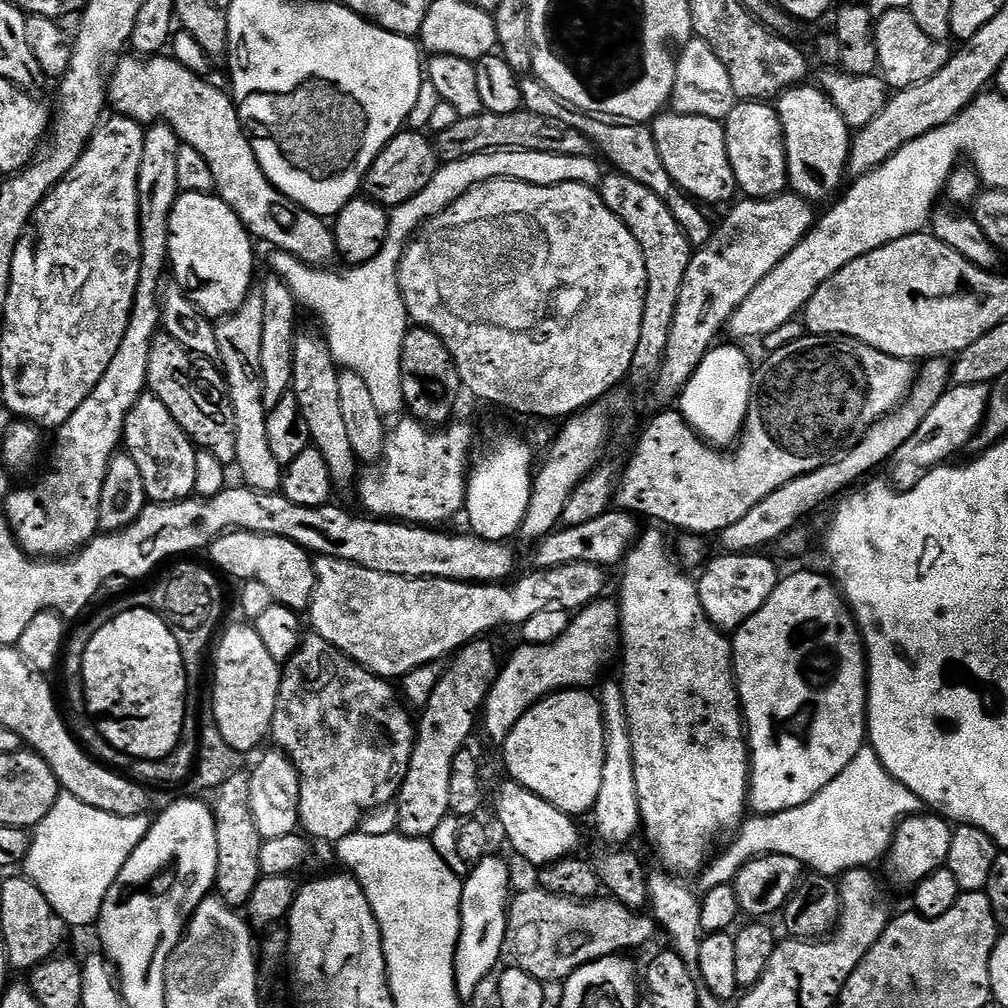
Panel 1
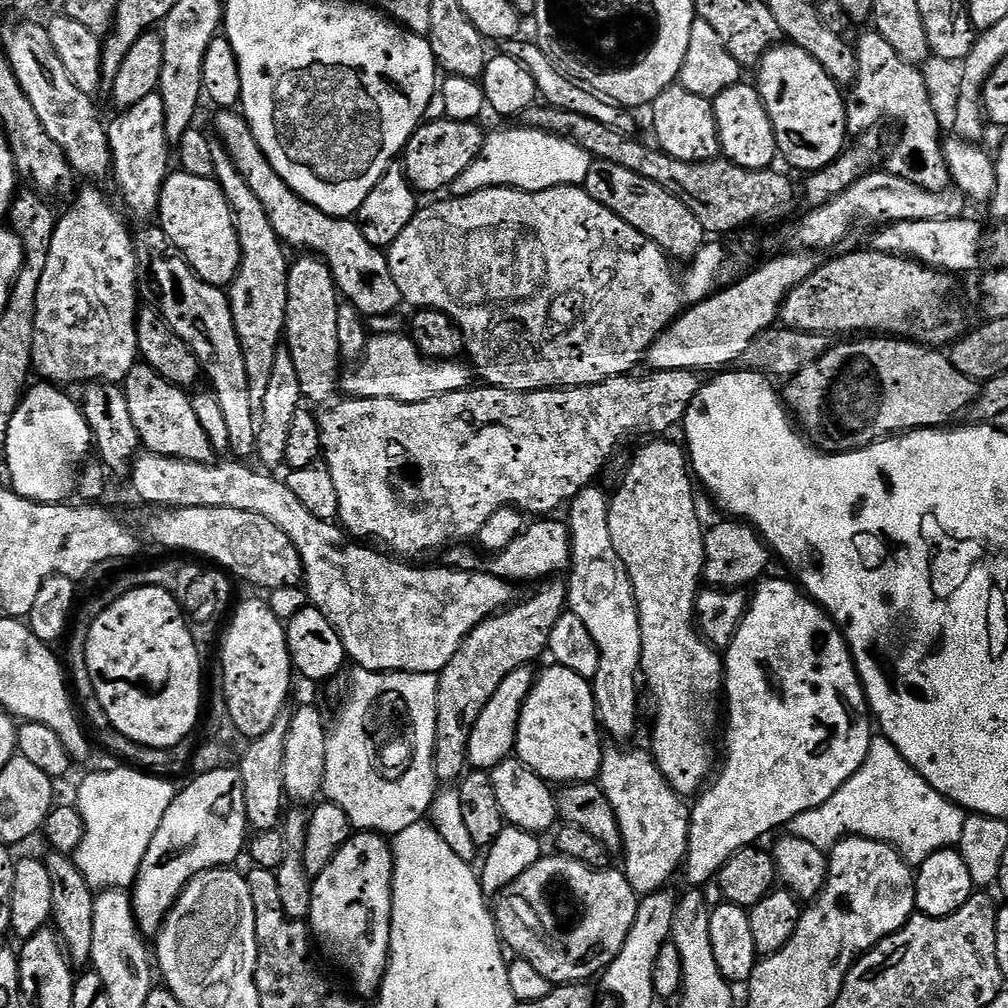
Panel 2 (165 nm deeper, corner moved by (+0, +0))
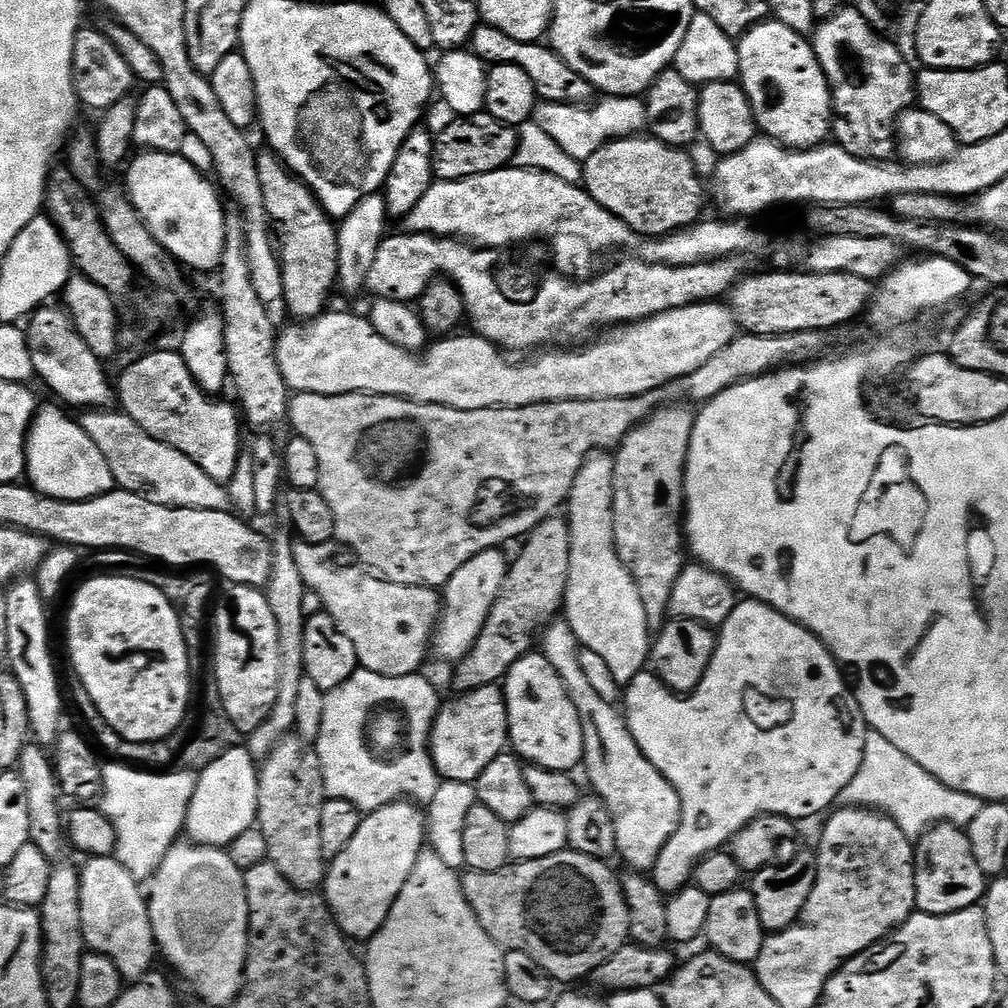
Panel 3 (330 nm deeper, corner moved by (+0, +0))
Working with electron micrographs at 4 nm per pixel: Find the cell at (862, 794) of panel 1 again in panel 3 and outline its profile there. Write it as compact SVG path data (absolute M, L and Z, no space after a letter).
M869 731L866 738L862 766L858 774L850 778L850 786L842 790L839 803L846 808L871 808L883 812L913 842L919 840L933 824L953 824L967 829L985 805L985 801L974 794L966 794L938 782L938 778L934 778L934 774L926 774L926 770L922 770L914 758L906 758L906 754L902 754L894 742L889 742L874 731Z

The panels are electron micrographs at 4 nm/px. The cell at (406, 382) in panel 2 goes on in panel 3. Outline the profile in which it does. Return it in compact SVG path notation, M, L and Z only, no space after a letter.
M705 302L666 310L657 316L638 320L635 324L622 324L607 329L588 342L593 344L585 343L571 350L544 350L539 354L517 359L520 361L512 364L513 357L505 349L475 334L453 334L429 343L427 348L417 353L407 352L402 346L394 346L394 342L382 338L382 334L374 330L371 319L364 317L363 320L352 312L332 311L325 311L323 316L317 316L315 320L289 323L279 333L276 342L278 366L282 370L282 378L286 378L293 393L341 396L363 392L365 396L393 396L454 410L517 408L542 402L630 398L646 394L669 384L679 376L694 374L698 366L704 365L713 354L718 354L718 350L730 346L732 339L738 335L736 316L727 303Z

